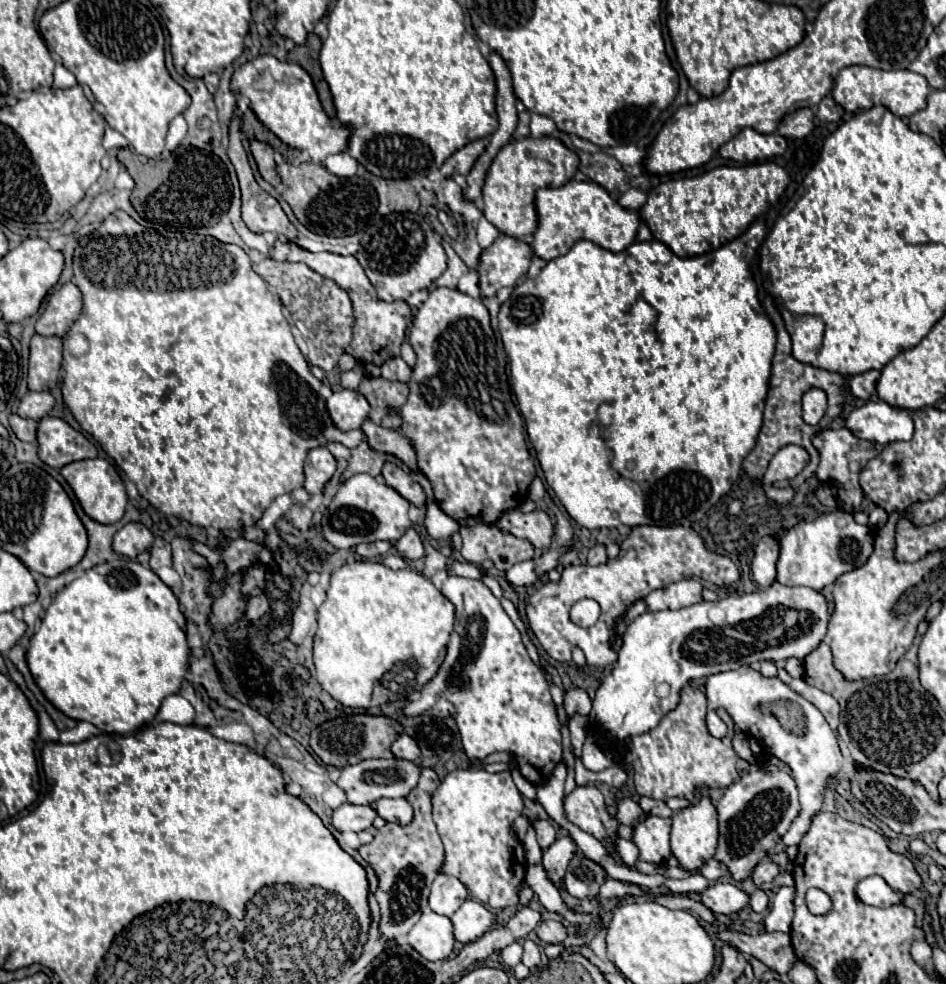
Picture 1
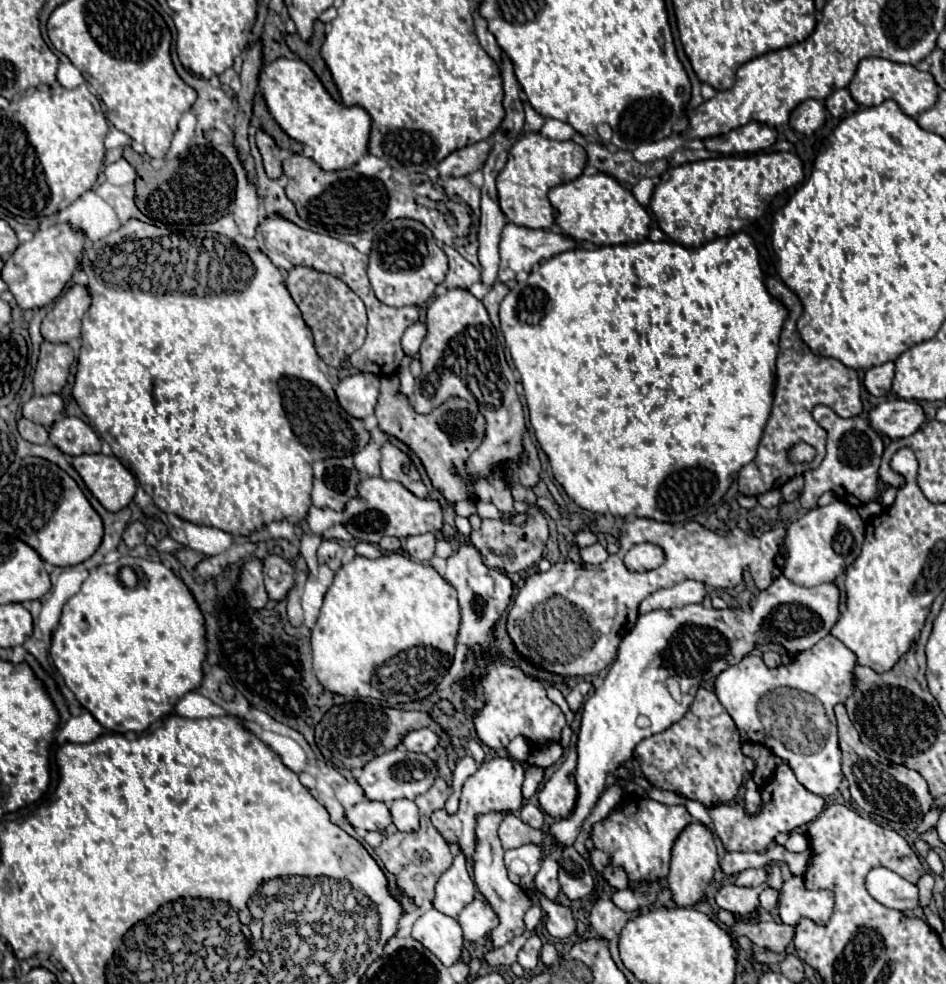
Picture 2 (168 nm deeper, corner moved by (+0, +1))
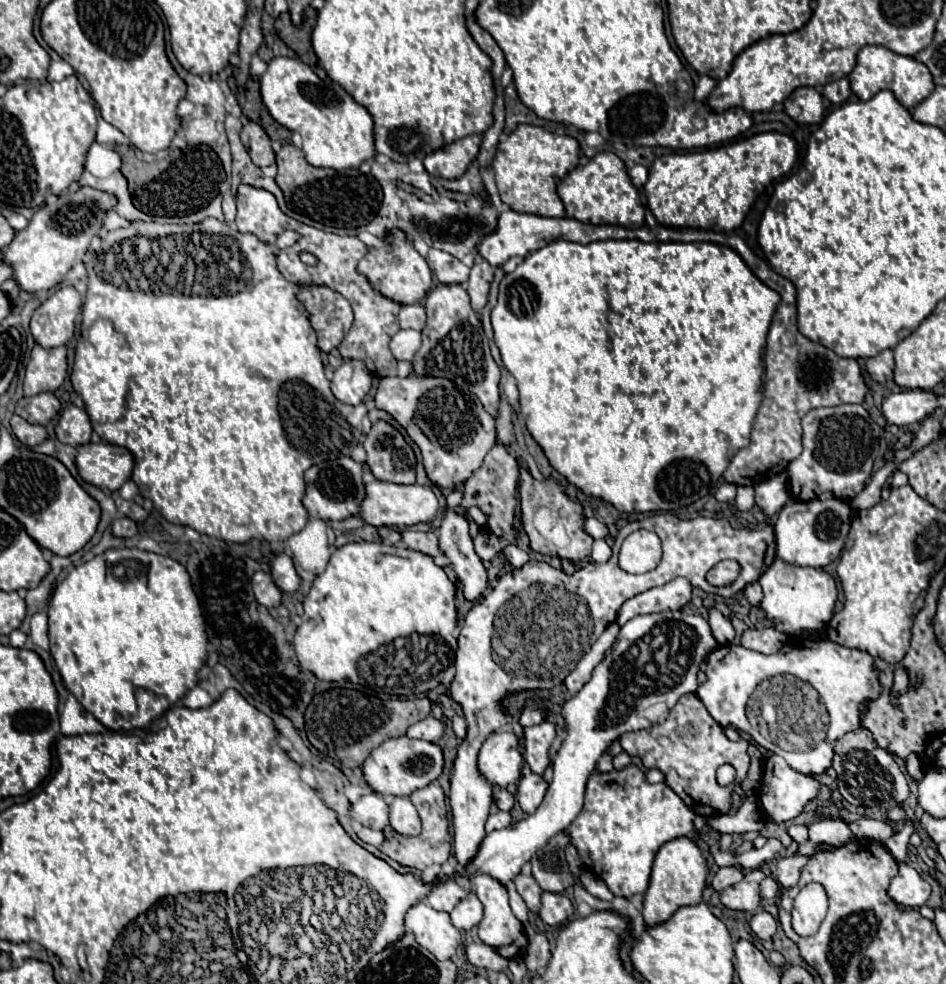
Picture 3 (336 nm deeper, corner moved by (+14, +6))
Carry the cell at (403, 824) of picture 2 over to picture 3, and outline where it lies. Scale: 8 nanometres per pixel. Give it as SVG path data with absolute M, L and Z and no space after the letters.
M394 797L392 805L390 805L390 825L400 835L408 835L408 837L418 835L422 831L418 811L408 797Z

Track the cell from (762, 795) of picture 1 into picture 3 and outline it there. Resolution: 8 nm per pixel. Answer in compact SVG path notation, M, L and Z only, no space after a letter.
M772 755L766 761L764 769L764 779L762 779L762 789L760 789L760 801L764 807L764 813L774 821L774 823L784 823L802 813L808 801L816 799L820 795L820 781L812 775L802 775L794 771L782 757Z

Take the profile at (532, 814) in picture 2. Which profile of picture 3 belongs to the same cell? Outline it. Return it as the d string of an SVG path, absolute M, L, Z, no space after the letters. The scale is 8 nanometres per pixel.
M492 785L492 791L494 791L494 805L496 805L498 809L510 811L510 809L514 807L514 797L512 797L512 793L508 793L508 791L502 789L502 787L494 787L494 785Z

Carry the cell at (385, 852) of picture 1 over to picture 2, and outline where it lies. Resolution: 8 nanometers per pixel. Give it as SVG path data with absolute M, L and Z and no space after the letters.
M436 778L432 788L416 798L416 806L420 810L420 828L416 832L412 832L412 834L398 832L398 834L384 836L382 844L374 850L380 856L384 868L396 876L396 888L414 906L422 906L424 900L432 900L434 898L436 880L442 876L444 870L450 868L450 864L454 860L454 856L450 852L450 846L446 844L446 840L438 834L438 830L430 822L430 814L434 810L438 810L438 808L444 808L444 804L446 804L450 794L452 794L452 788L442 778Z

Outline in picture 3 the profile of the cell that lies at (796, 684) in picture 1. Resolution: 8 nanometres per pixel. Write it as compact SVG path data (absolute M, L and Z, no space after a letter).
M864 727L850 731L842 739L836 741L832 767L836 769L836 775L838 775L840 795L856 807L878 805L882 809L888 809L908 799L910 791L908 791L906 775L900 771L894 757L874 743L874 737Z

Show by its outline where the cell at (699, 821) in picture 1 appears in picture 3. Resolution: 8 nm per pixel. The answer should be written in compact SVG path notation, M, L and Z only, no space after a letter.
M678 837L674 841L668 841L660 847L654 867L652 867L652 879L650 887L644 897L644 909L642 917L646 927L654 927L658 923L664 923L672 917L672 913L684 905L698 905L702 901L702 889L706 885L706 859L702 857L702 851L696 843L692 843L688 837Z

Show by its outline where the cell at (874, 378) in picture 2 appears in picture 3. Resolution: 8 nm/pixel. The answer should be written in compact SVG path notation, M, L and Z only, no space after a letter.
M886 349L880 355L868 359L866 369L872 375L872 379L876 379L880 383L886 383L888 379L892 379L892 375L894 375L894 353L892 353L892 349Z

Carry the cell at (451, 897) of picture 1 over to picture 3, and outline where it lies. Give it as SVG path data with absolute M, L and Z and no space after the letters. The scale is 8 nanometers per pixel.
M448 879L444 881L440 887L434 887L432 893L428 895L428 903L436 909L436 911L452 911L464 897L466 897L466 889L462 889L456 881Z

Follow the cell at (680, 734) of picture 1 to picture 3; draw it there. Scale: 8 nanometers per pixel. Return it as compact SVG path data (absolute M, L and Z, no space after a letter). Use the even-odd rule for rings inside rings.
M694 693L684 695L672 707L664 723L656 723L654 727L642 731L630 731L620 737L620 745L632 757L638 757L646 769L660 769L666 775L666 785L670 785L684 803L702 817L730 813L732 791L746 777L750 767L750 757L746 753L748 741L730 741ZM724 763L736 767L736 781L728 787L716 783L716 769Z

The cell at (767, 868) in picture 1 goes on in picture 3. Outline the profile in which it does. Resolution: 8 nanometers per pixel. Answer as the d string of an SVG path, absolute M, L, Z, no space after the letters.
M720 867L712 879L712 887L714 891L724 891L726 887L732 887L736 883L742 881L742 869L740 867Z

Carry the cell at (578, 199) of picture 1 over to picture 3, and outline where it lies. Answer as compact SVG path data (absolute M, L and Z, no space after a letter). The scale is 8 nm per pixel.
M602 151L590 159L586 165L578 165L560 185L558 195L566 205L568 217L574 217L582 223L592 225L622 225L622 227L640 227L644 223L644 207L640 203L640 193L634 187L624 161L610 153Z

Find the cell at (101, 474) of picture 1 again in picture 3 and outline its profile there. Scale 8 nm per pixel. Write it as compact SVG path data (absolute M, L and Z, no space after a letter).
M86 443L78 447L76 467L84 481L118 491L132 475L134 455L120 445Z

